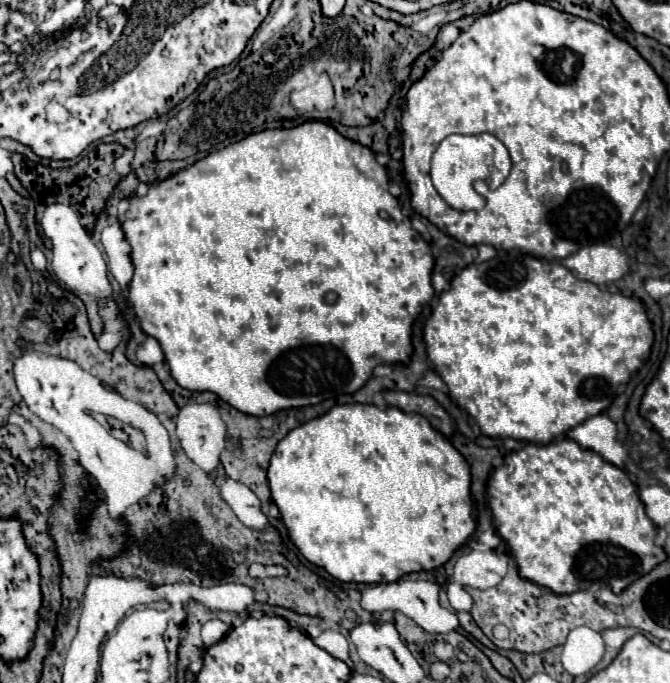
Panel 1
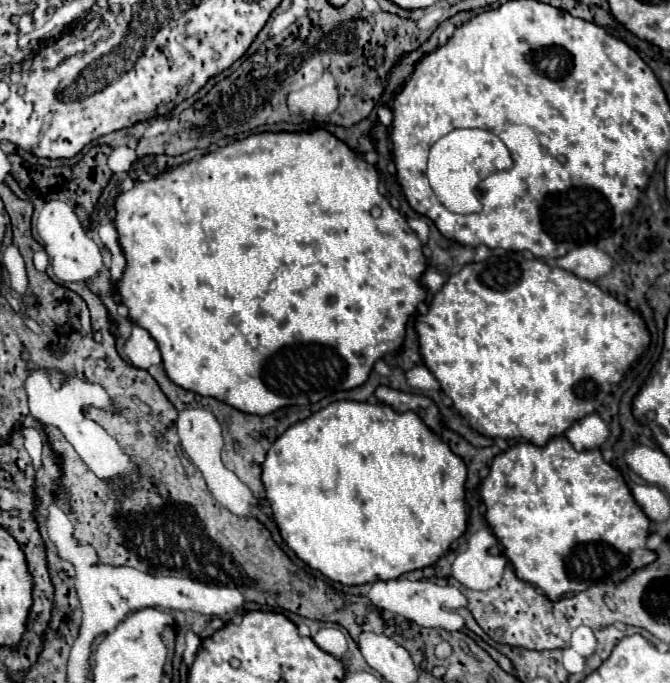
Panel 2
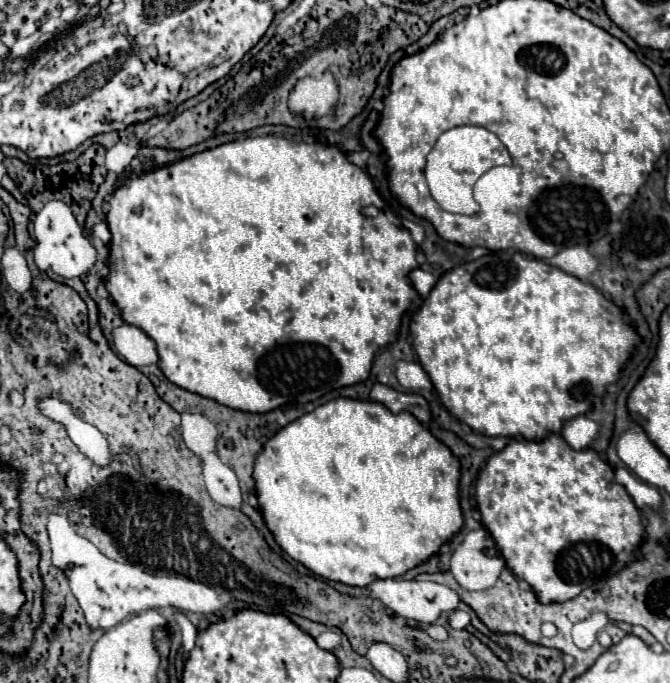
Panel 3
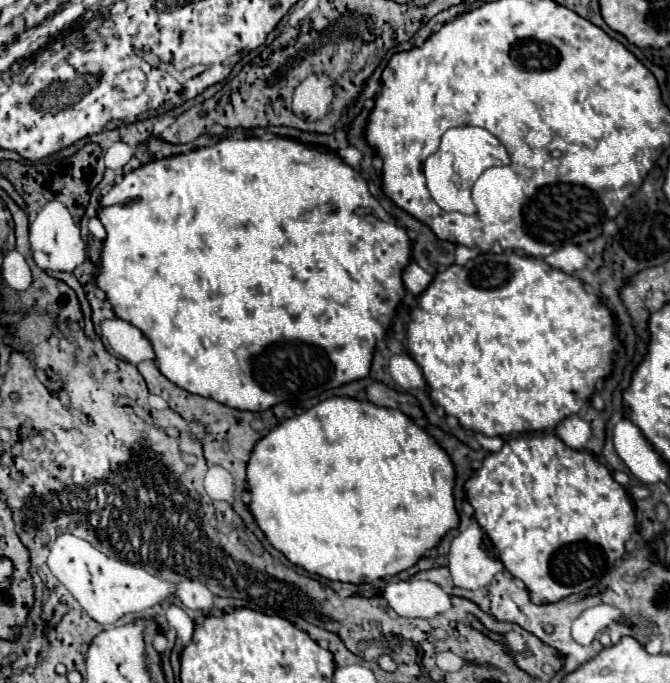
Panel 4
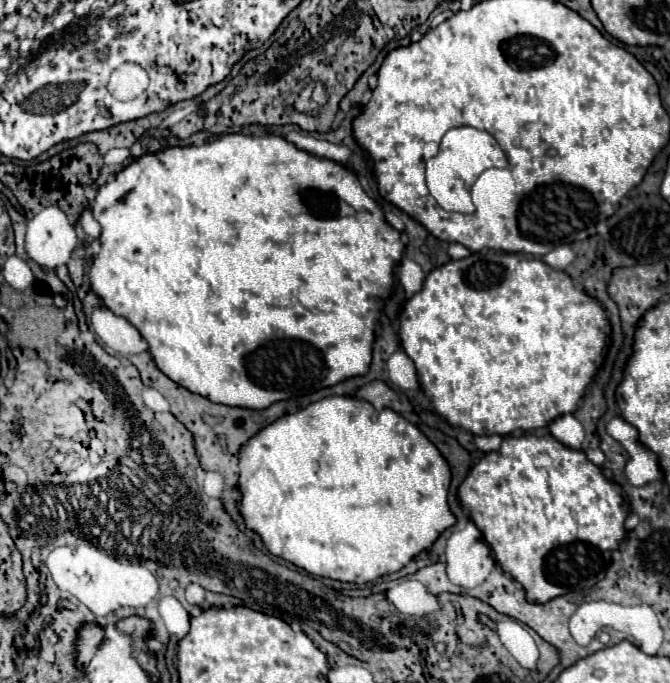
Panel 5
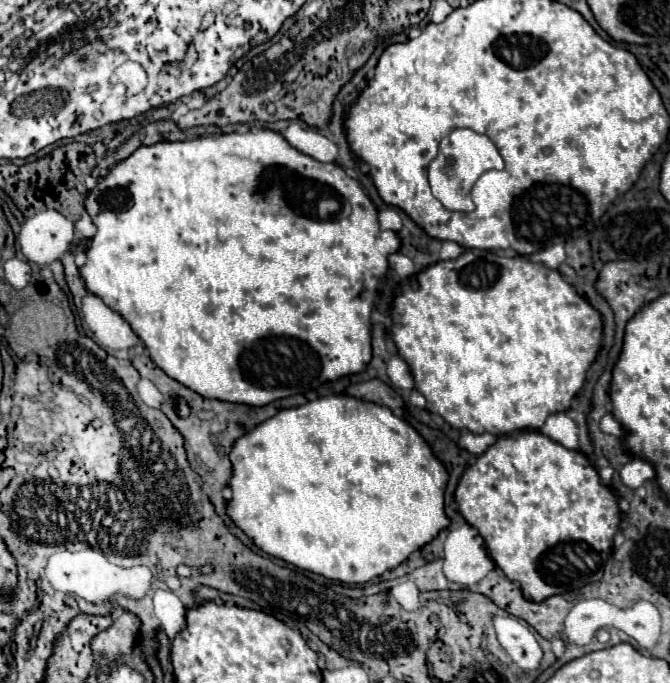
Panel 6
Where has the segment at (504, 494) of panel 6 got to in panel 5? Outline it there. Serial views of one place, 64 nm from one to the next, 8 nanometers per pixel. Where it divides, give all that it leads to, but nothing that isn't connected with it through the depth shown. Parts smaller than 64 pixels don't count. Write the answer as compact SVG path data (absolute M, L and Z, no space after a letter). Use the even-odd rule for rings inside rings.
M526 434L526 436L506 436L502 438L500 450L496 452L488 452L482 456L482 460L468 472L468 476L462 480L460 488L458 488L458 498L462 508L470 510L470 520L476 524L476 528L480 528L480 532L484 534L484 540L488 540L488 546L494 552L494 558L498 562L498 566L510 574L514 580L518 580L526 592L526 600L528 602L548 602L556 596L568 594L568 592L578 592L578 590L588 590L592 588L598 580L604 578L606 568L610 566L612 554L618 550L626 530L624 530L624 520L628 516L628 508L624 504L624 498L620 494L620 486L614 484L612 480L608 480L602 474L602 468L592 464L584 452L580 450L572 450L566 448L564 444L560 444L554 436L544 434L544 436L536 436L536 434Z

